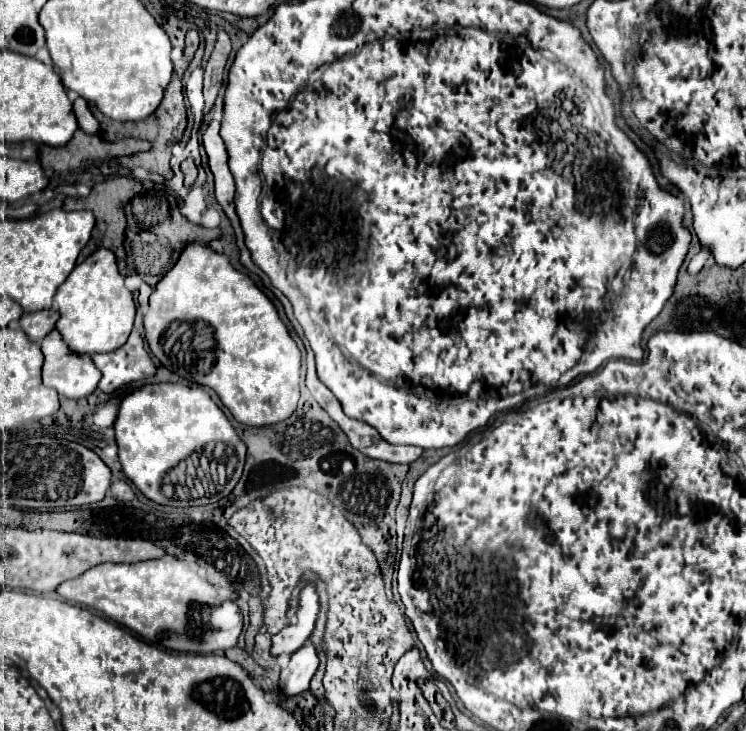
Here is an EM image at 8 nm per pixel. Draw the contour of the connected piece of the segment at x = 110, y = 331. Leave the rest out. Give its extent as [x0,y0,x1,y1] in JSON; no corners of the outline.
[56,248,134,354]

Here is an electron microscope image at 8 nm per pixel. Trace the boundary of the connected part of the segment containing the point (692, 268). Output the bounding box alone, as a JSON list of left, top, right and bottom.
[688,248,712,274]

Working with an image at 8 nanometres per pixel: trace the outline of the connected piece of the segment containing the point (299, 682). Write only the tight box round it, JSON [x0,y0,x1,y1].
[280,640,320,696]

